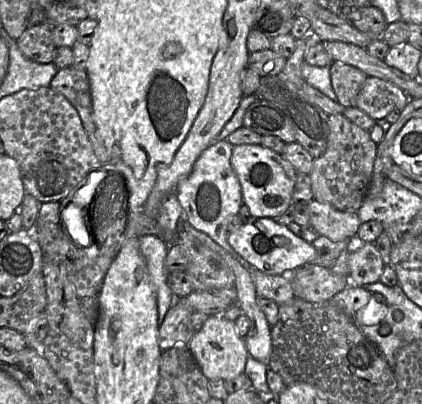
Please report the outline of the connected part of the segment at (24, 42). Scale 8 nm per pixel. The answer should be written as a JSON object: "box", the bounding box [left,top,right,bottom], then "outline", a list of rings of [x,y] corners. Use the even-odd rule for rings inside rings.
{"box":[16,22,56,64],"outline":[[[42,22],[28,26],[16,40],[23,55],[37,63],[46,64],[53,61],[56,46],[52,39],[51,25]]]}

